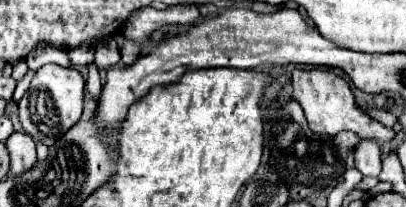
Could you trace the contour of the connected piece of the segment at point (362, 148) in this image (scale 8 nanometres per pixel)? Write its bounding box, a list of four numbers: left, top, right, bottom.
[354,140,382,176]

